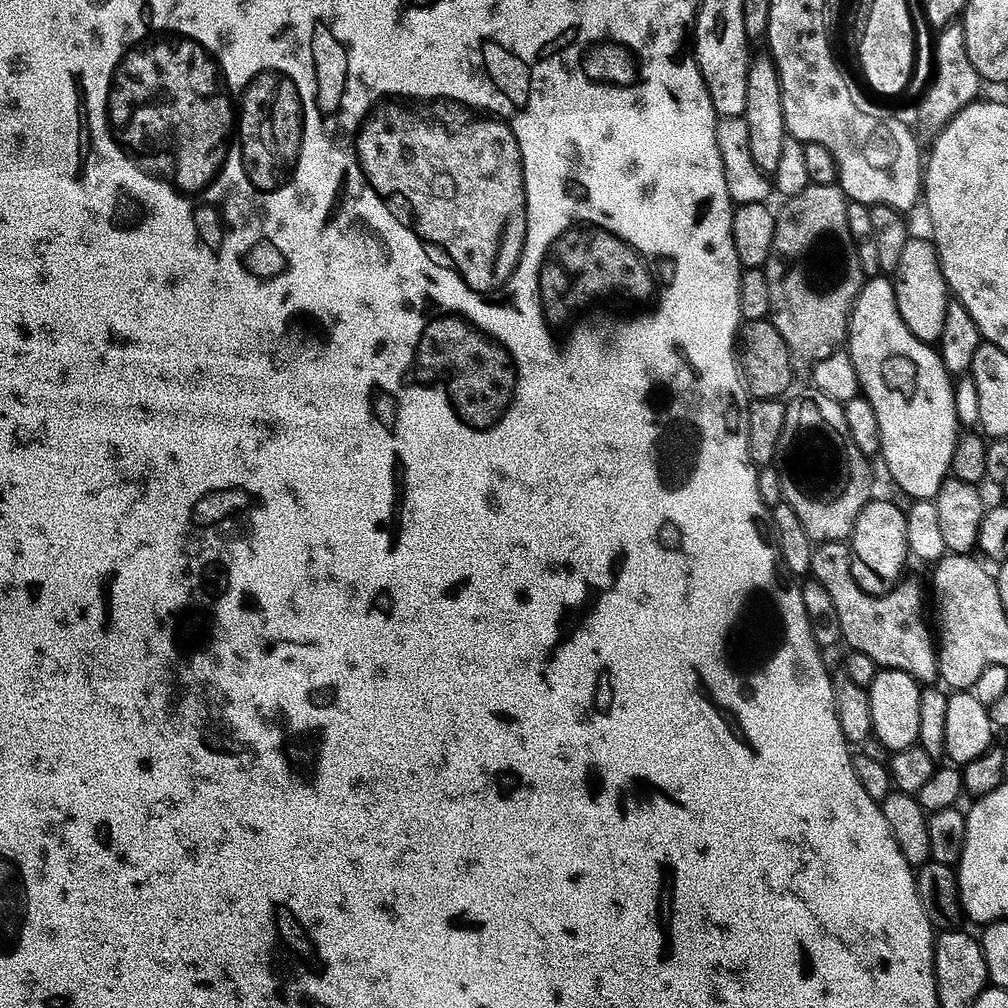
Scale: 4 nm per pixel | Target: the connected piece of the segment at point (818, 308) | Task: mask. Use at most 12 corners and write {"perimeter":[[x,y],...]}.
{"perimeter":[[839,183],[776,217],[764,269],[797,374],[847,341],[868,281]]}

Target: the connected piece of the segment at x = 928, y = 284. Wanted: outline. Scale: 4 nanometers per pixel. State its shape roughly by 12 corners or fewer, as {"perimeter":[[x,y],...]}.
{"perimeter":[[909,239],[894,275],[910,334],[939,345],[950,303],[931,239]]}

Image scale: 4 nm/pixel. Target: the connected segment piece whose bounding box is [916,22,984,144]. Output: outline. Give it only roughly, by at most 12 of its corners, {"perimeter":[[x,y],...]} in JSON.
{"perimeter":[[965,30],[937,36],[936,76],[918,110],[917,137],[932,144],[984,86]]}

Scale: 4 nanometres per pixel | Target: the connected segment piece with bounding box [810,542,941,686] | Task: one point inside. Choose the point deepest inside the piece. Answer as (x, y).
(890, 630)

